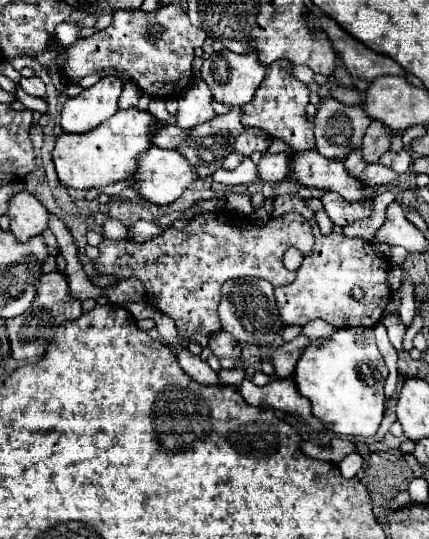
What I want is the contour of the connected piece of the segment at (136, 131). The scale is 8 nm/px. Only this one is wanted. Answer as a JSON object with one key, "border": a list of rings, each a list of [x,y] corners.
{"border":[[[130,107],[120,109],[118,113],[114,113],[114,117],[110,117],[90,133],[62,133],[52,151],[58,179],[66,187],[92,189],[134,177],[134,173],[138,171],[138,155],[152,147],[154,131],[160,127],[162,121],[158,121],[150,111]]]}

